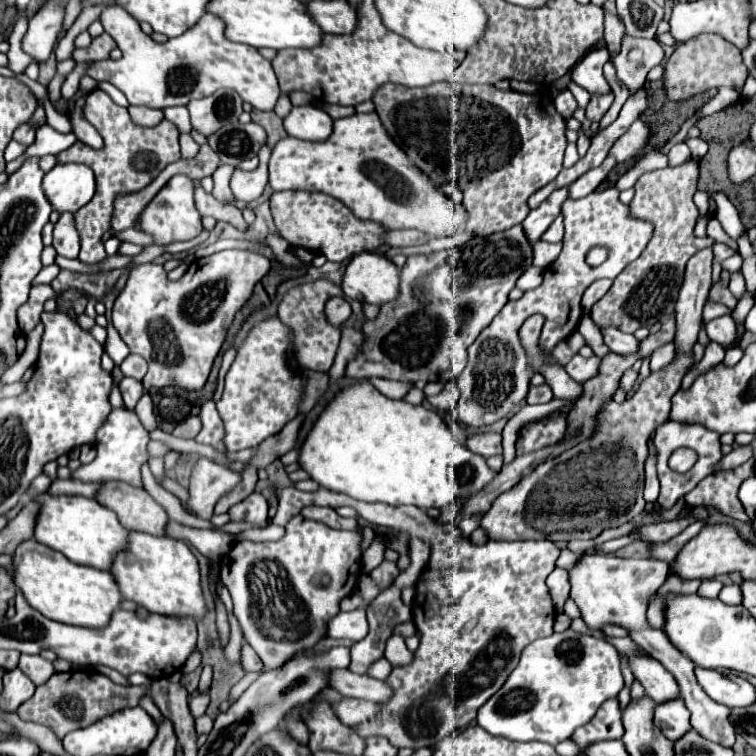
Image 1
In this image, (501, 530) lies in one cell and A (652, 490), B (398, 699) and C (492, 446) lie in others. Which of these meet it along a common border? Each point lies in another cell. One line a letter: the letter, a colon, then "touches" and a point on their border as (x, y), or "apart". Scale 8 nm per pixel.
A: touches (643, 471)
B: touches (524, 539)
C: apart

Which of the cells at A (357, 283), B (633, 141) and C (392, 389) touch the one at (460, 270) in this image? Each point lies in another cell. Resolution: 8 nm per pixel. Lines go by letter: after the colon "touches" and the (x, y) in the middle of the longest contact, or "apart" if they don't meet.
A: touches (397, 293)
B: apart
C: touches (391, 379)

